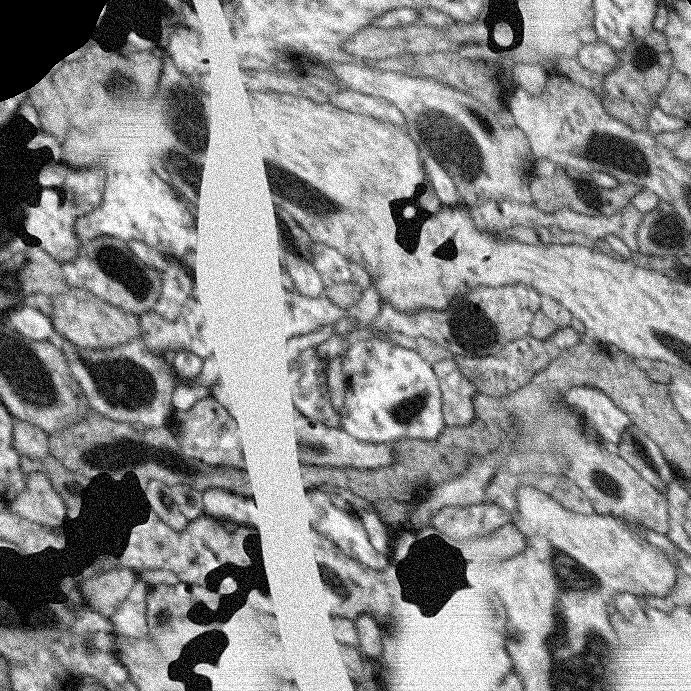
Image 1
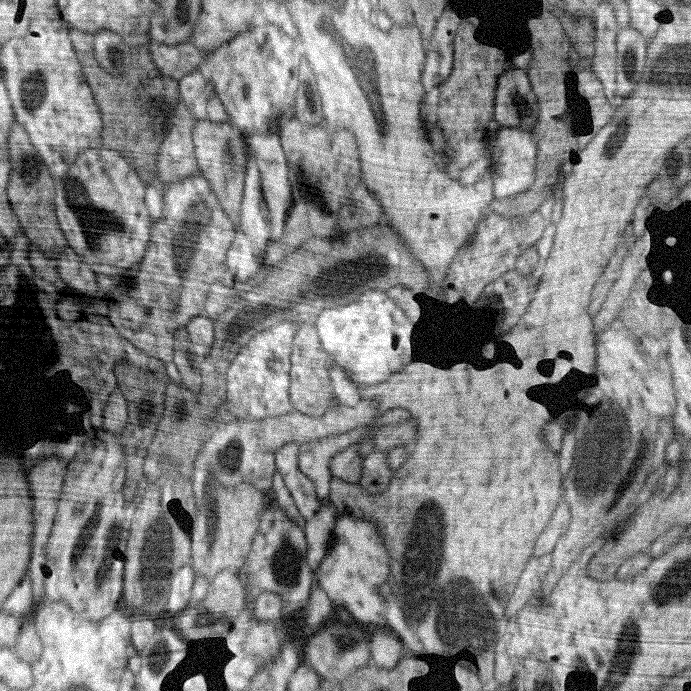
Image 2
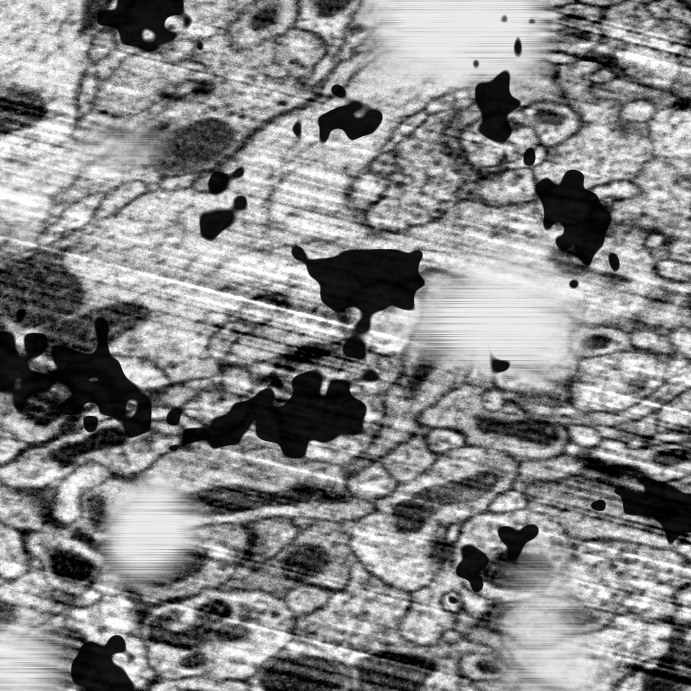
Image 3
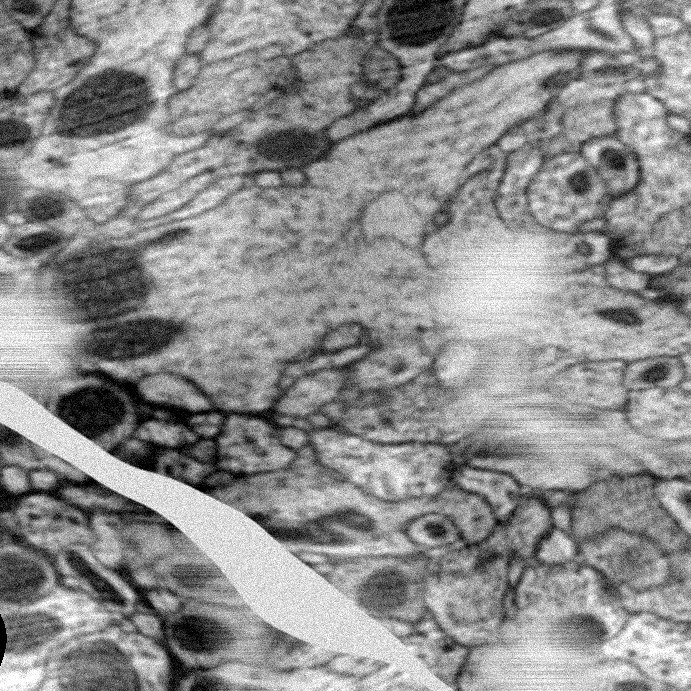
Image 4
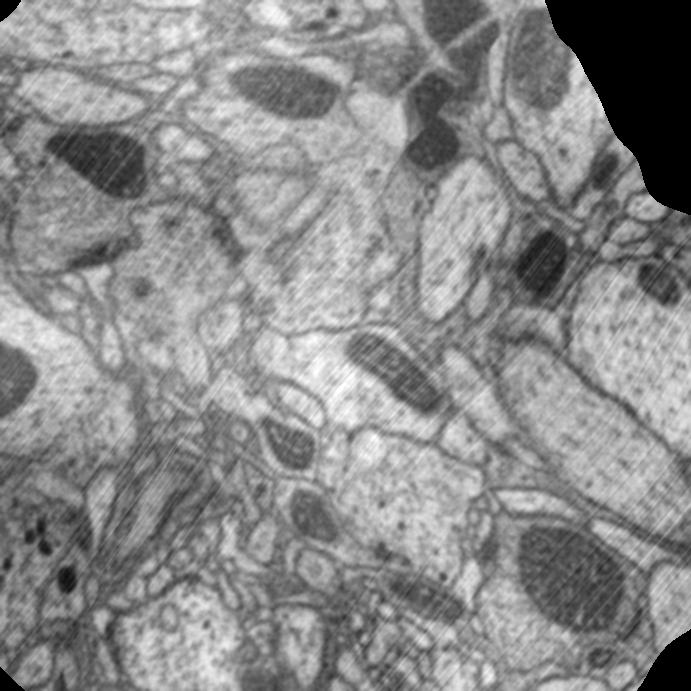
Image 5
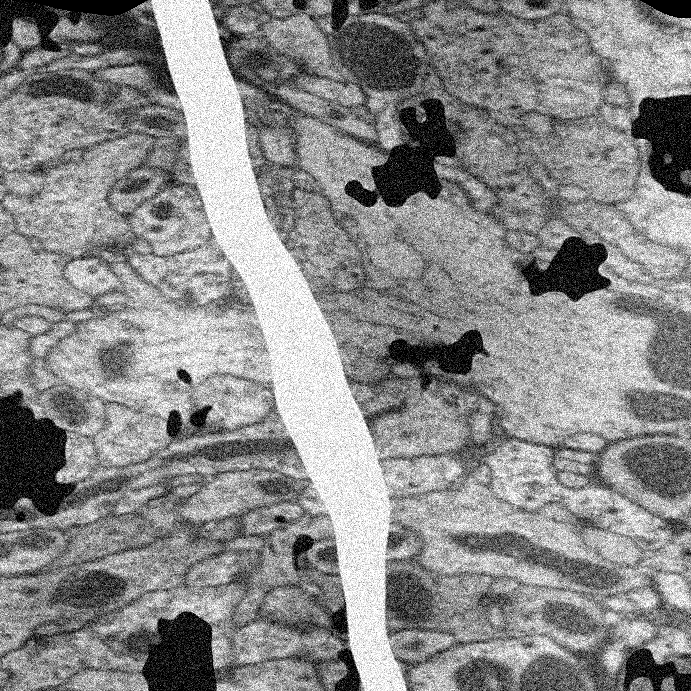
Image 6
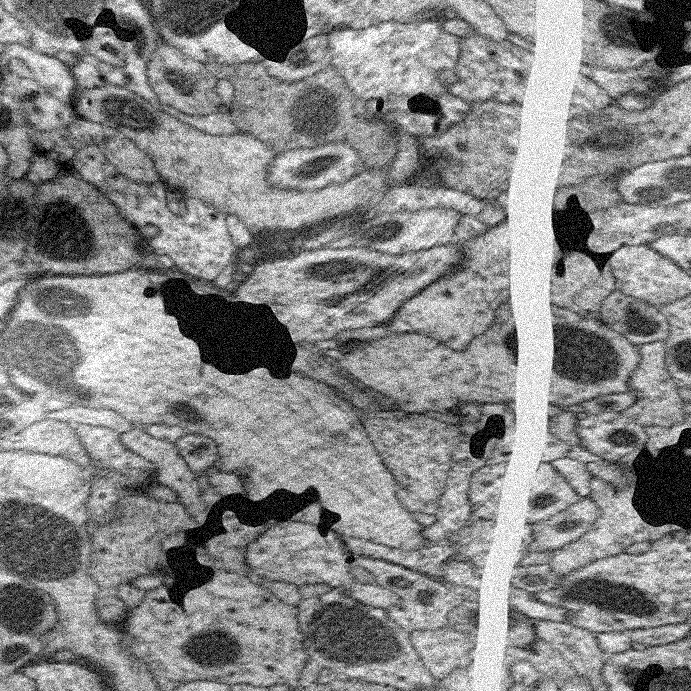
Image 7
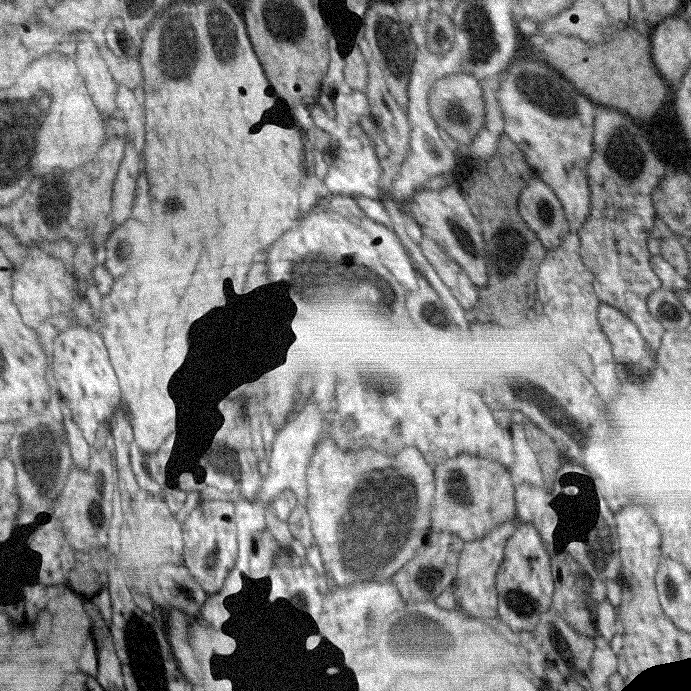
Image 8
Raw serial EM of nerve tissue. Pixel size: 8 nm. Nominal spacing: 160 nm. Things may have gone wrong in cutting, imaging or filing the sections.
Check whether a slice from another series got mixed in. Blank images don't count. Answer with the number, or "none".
5

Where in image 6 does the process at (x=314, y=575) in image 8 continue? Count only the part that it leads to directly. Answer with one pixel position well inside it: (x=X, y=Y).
(x=90, y=275)

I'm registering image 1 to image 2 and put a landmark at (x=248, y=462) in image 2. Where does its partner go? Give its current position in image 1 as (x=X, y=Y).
(x=148, y=368)

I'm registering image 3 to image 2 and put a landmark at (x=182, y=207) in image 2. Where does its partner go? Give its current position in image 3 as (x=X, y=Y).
(x=509, y=479)

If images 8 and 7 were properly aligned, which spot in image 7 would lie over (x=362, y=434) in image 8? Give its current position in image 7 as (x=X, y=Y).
(x=465, y=338)

